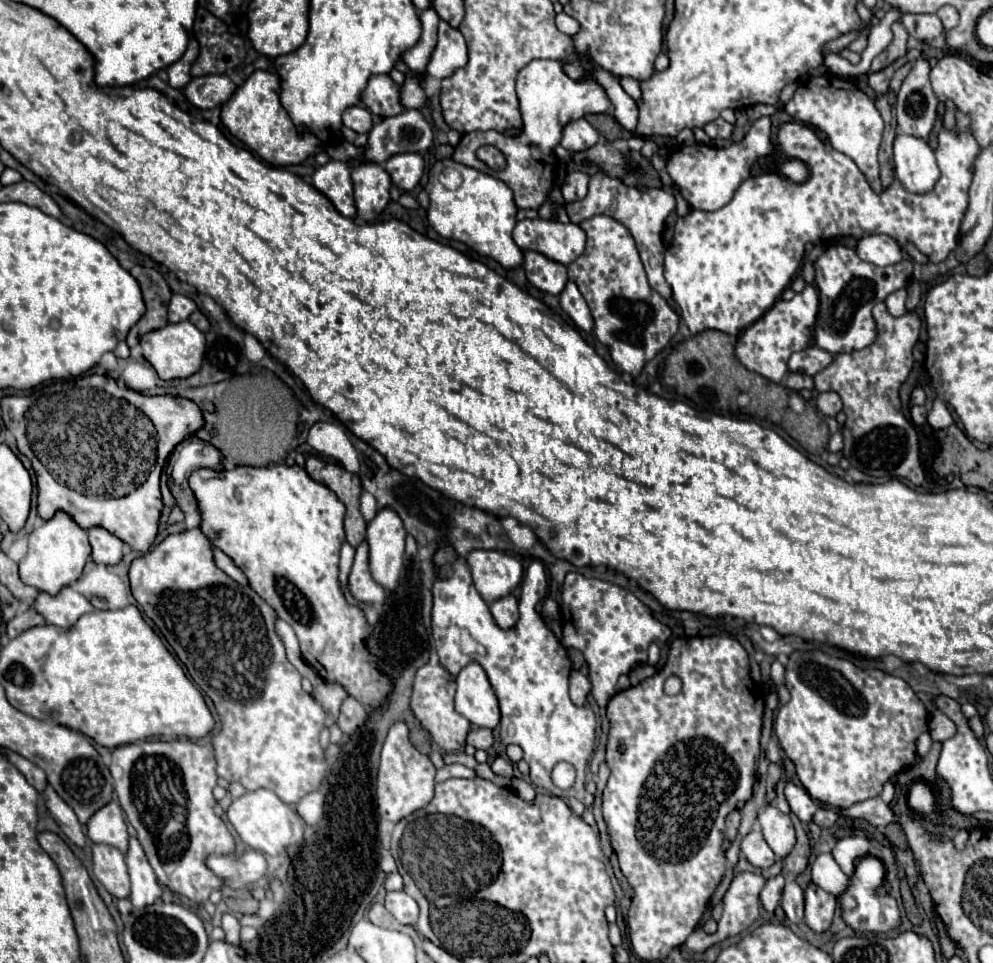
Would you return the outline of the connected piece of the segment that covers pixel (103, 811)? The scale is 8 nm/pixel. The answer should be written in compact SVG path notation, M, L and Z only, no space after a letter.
M114 800L108 802L108 806L102 806L96 814L92 814L86 828L88 828L88 838L92 842L110 844L110 846L116 846L118 850L126 852L128 828L126 828L122 810Z

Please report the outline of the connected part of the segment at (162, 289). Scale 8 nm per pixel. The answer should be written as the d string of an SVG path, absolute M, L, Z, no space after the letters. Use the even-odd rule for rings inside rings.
M134 266L130 270L130 274L138 280L142 294L144 294L144 302L146 302L144 316L130 328L128 338L126 338L128 346L134 348L142 334L152 332L152 330L168 324L166 310L168 310L168 302L172 298L172 292L170 292L166 280L160 276L160 272L156 272L154 268Z

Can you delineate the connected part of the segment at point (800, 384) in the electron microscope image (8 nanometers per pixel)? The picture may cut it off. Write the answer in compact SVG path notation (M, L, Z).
M790 372L790 374L786 376L786 386L788 386L790 390L802 390L802 388L812 390L812 388L814 388L814 382L812 382L812 376L808 376L808 374Z

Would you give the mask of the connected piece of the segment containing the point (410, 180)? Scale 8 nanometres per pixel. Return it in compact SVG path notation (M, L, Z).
M396 154L392 156L384 168L388 170L392 182L400 188L400 190L412 190L424 172L424 160L420 154Z

